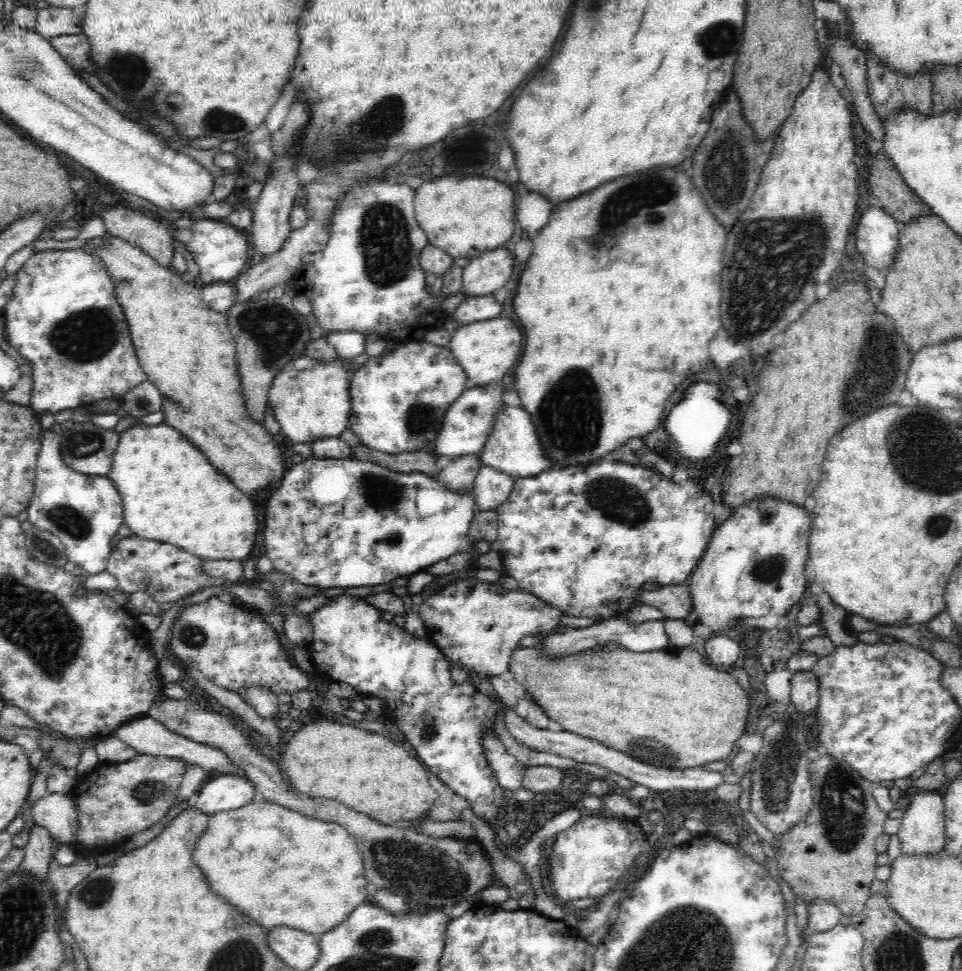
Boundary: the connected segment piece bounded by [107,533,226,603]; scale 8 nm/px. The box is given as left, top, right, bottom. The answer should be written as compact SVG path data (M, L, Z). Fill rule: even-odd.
M131 533L128 538L122 538L111 551L107 571L117 578L117 590L122 590L127 595L142 590L153 595L156 602L174 603L180 598L193 595L198 590L226 584L222 577L204 574L203 561L200 557L186 553L176 546L140 538Z

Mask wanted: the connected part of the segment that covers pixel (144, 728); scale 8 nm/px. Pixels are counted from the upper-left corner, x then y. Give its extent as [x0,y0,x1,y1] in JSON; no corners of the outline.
[111,715,247,778]

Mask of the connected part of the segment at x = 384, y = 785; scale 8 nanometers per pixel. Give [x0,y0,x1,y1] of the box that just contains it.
[280,722,438,825]

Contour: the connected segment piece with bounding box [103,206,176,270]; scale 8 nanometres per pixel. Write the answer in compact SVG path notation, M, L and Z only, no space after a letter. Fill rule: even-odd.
M130 206L110 207L103 212L103 222L108 234L117 235L118 238L140 247L159 266L172 270L176 242L168 231L168 226L144 215L140 209L130 209Z

